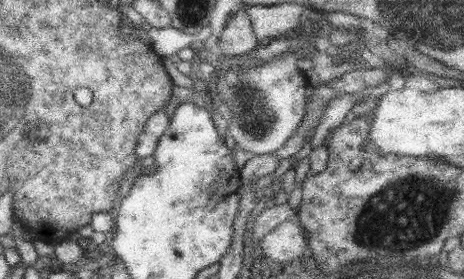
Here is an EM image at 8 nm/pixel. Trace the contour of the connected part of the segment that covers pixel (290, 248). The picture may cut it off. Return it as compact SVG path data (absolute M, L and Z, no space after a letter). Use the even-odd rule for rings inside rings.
M283 221L259 241L263 253L280 263L291 262L302 257L307 249L306 228L298 221Z

